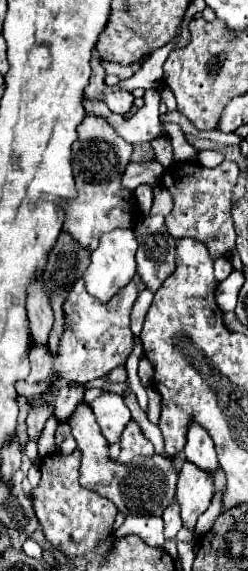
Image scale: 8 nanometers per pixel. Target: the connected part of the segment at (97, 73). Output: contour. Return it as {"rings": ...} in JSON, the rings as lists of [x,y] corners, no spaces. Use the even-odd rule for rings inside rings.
{"rings":[[[96,53],[92,57],[92,61],[90,61],[90,65],[92,65],[92,77],[90,77],[90,83],[86,87],[86,97],[94,99],[94,101],[102,101],[102,91],[106,87],[106,83],[104,83],[106,73],[104,73],[104,69],[100,65],[100,57]]]}

